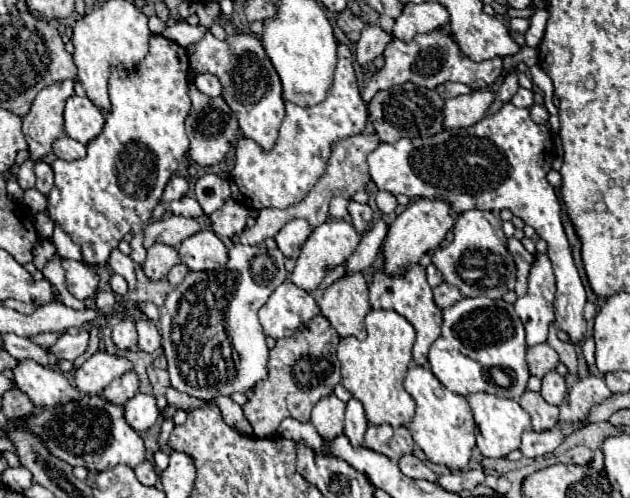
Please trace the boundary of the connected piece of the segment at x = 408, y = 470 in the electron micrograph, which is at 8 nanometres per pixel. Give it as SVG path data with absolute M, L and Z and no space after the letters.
M408 454L408 456L402 456L400 458L400 470L408 476L408 478L414 478L414 480L428 480L428 482L436 482L436 474L424 464L420 462L414 454Z

